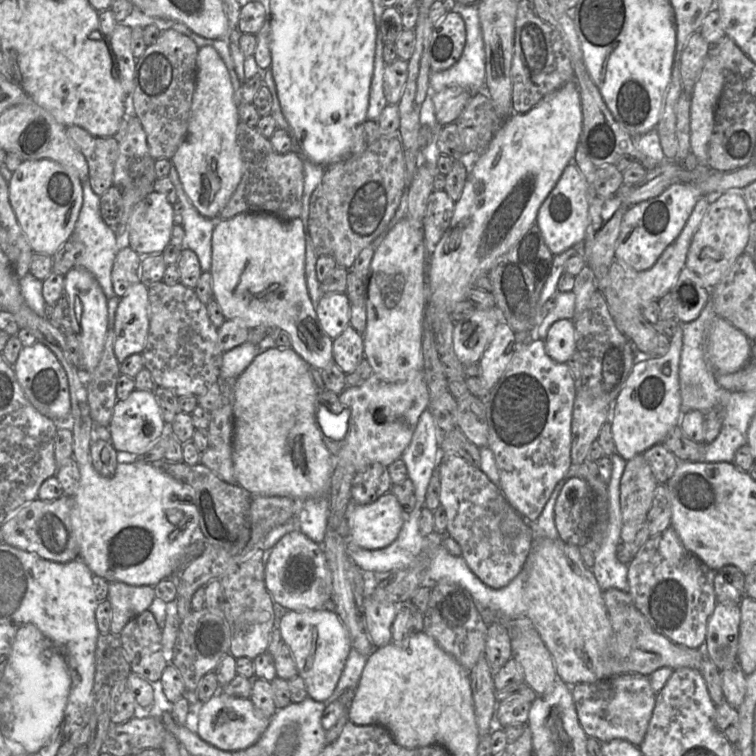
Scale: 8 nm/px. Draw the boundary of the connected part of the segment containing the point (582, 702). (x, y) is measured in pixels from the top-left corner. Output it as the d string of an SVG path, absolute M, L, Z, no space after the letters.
M623 673L592 683L578 683L572 689L572 696L579 723L587 737L594 737L601 743L623 739L638 747L645 738L657 693L649 676Z

